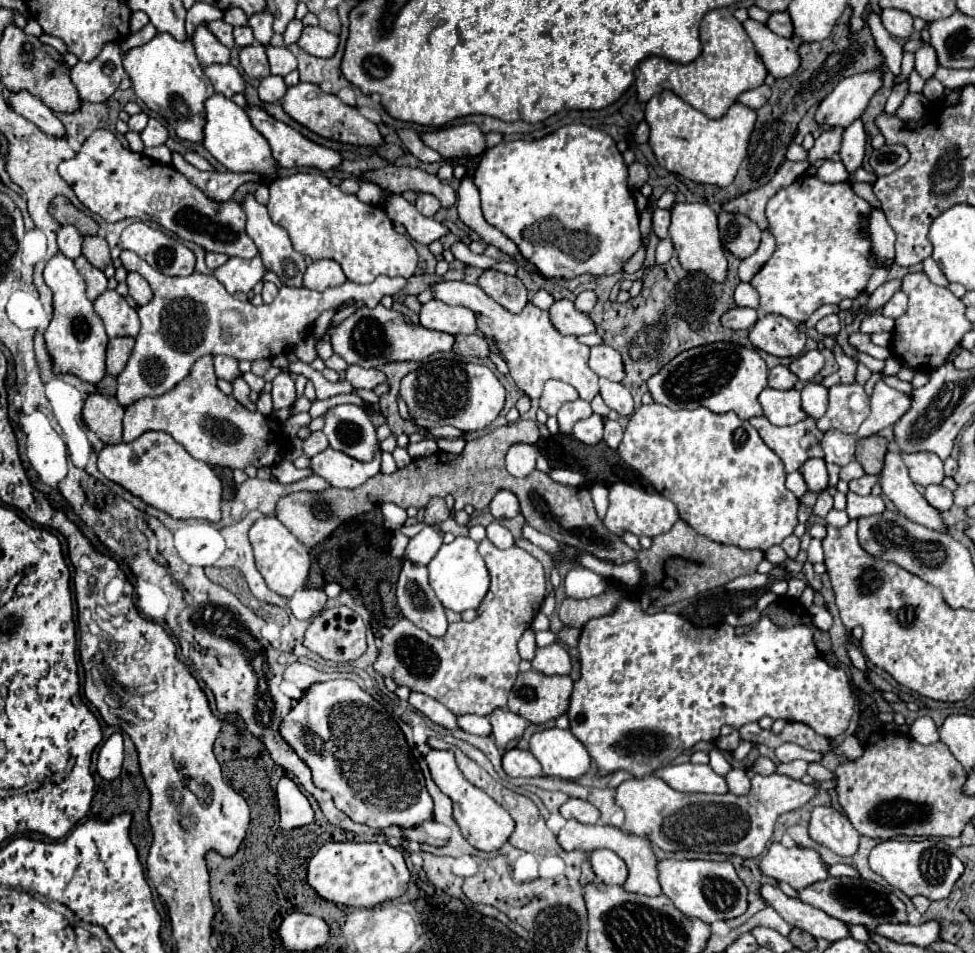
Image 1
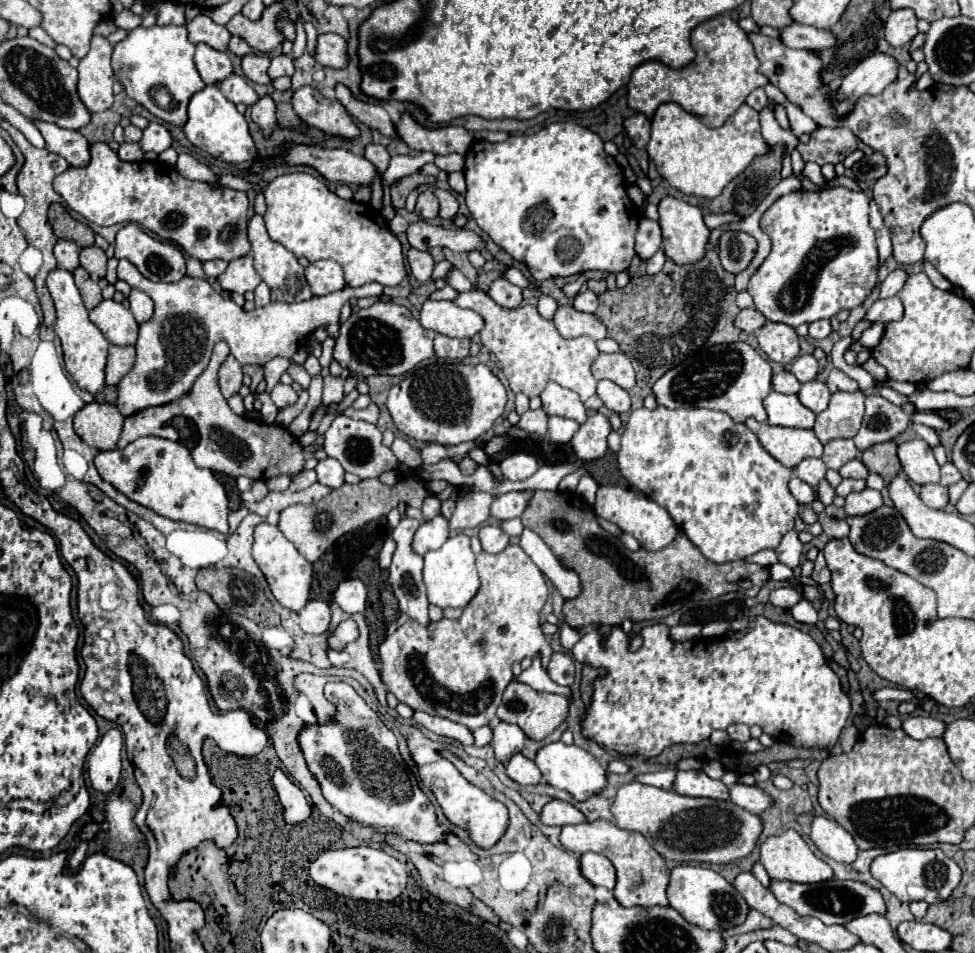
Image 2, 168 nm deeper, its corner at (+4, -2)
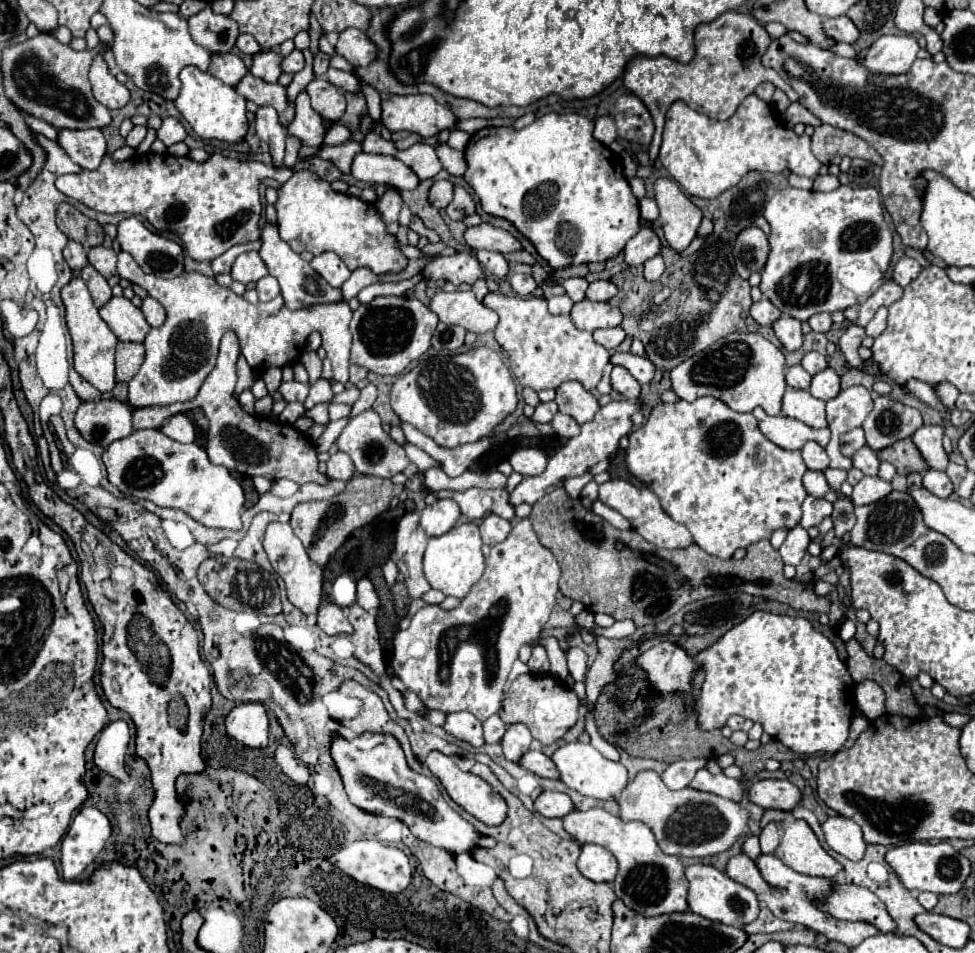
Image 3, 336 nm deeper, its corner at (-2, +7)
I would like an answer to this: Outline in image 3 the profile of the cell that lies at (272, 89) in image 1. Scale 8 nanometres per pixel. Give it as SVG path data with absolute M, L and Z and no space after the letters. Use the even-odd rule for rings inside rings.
M262 106L256 110L256 134L270 146L272 166L280 168L284 164L284 144L286 130L278 124L278 114L270 106Z

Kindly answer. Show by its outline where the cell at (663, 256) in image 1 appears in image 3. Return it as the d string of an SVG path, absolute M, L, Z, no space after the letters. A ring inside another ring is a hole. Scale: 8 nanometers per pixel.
M660 254L644 262L644 278L646 278L648 282L658 280L658 278L662 276L662 272L664 272L664 260L662 260Z

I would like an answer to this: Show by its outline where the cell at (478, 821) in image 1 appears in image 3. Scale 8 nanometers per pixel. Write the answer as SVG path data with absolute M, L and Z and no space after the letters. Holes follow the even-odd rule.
M432 750L432 752L428 754L426 766L428 766L428 770L440 780L440 784L444 786L444 790L448 792L448 796L450 796L458 806L462 806L466 812L470 812L474 818L478 818L480 822L484 822L484 824L488 824L488 826L498 826L498 824L502 824L502 820L506 818L506 802L504 802L502 796L498 796L480 776L460 770L450 756L446 756L446 754L438 752L438 750Z

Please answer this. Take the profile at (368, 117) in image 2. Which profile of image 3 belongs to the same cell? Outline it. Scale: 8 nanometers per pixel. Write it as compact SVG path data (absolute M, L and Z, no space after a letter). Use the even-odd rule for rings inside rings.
M328 68L326 76L328 76L328 80L336 88L340 88L344 92L358 92L360 90L360 82L350 72L342 72L342 70L336 70L336 68Z

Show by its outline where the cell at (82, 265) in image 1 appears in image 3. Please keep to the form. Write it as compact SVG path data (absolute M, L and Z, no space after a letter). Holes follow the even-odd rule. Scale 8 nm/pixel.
M90 264L80 274L82 274L82 280L86 282L86 286L88 286L90 294L92 294L94 306L102 308L112 298L112 288L108 286L106 278L102 274L98 274L98 270L94 266L90 266Z

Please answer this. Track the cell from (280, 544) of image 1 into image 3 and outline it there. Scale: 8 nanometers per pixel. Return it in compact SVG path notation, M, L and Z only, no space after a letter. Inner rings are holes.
M272 522L266 528L266 538L264 538L264 550L272 562L272 568L282 576L286 590L288 590L288 600L304 614L316 614L320 600L322 600L322 568L318 568L318 564L314 564L308 554L306 548L302 546L302 542L298 540L298 536L294 534L290 524L282 524L282 522Z

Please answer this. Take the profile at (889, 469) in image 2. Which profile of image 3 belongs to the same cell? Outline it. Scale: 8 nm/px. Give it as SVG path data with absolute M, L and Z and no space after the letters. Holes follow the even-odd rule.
M910 438L898 440L898 444L884 448L882 452L878 452L878 458L894 464L898 474L902 474L902 476L906 476L910 472L926 472L928 470L926 460L922 458L922 454L918 452L918 448L914 446L914 442Z

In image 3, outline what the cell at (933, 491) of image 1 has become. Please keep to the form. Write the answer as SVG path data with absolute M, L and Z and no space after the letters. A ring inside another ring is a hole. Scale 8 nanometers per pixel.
M940 470L924 472L922 474L922 486L938 498L948 498L952 494L950 478L946 476L946 472L940 472Z

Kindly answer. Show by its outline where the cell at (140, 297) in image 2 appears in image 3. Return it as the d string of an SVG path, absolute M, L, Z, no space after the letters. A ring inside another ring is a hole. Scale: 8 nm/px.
M146 296L144 302L142 302L142 314L146 316L146 320L152 328L162 326L164 320L166 320L166 310L162 308L162 304L158 300L154 300L150 296Z

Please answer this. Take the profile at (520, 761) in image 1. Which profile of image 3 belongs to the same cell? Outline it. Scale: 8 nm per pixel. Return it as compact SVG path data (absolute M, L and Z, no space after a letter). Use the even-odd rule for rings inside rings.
M536 750L526 752L520 760L520 766L526 768L528 772L536 774L536 776L542 776L542 778L554 778L554 780L560 778L560 772L558 772L556 764L544 752L536 752Z

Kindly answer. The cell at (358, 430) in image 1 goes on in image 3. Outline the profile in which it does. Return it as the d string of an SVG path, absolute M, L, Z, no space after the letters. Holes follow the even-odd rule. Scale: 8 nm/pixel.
M366 410L362 414L358 414L356 418L352 418L348 422L348 426L342 430L342 434L338 436L338 448L342 452L346 452L356 470L362 474L370 474L370 476L380 476L380 478L392 478L394 474L402 472L410 460L406 456L406 452L402 450L400 444L396 444L384 430L382 430L382 422L380 416L374 410Z

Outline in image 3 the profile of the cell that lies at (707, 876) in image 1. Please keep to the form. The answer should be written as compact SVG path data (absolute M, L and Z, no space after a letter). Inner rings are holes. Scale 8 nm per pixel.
M694 864L686 868L686 878L690 882L690 890L688 890L688 906L694 914L706 916L708 920L718 920L722 924L730 924L736 928L742 928L750 922L754 922L758 918L758 898L756 894L730 880L724 872L716 870L714 866L706 866L706 864Z

